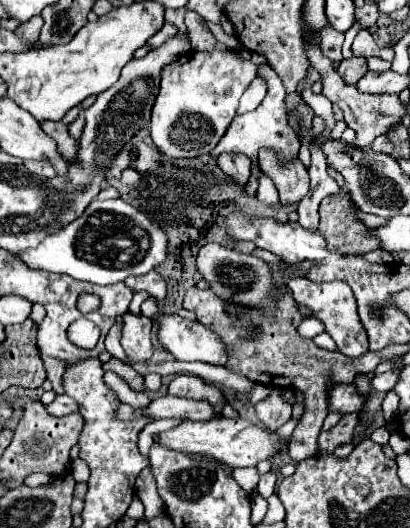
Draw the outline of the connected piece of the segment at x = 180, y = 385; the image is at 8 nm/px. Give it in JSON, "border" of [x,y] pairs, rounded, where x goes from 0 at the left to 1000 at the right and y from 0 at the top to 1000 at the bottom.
{"border":[[[429,710],[410,733],[410,748],[454,752],[454,756],[507,756],[507,759],[517,759],[517,771],[532,782],[546,771],[546,748],[527,733],[502,729],[493,718],[473,714],[473,710]]]}

